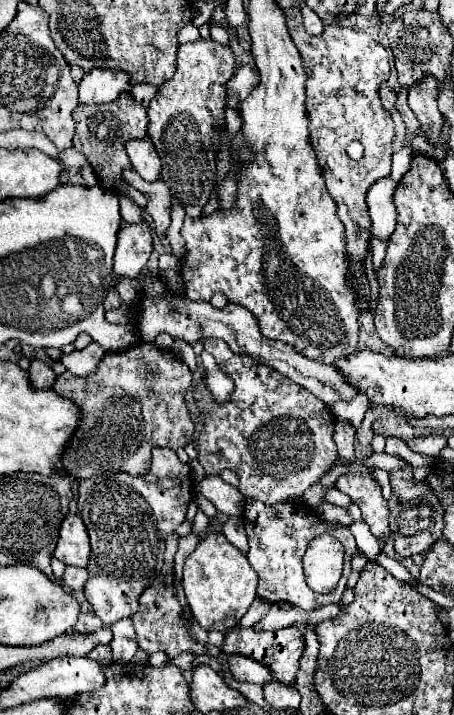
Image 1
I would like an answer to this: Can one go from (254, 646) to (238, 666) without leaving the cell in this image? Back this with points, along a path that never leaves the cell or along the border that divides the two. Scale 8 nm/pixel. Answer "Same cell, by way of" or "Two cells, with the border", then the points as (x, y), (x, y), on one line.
Two cells, with the border (228, 657), (233, 654), (240, 654), (267, 665), (271, 674), (274, 674), (275, 681)

